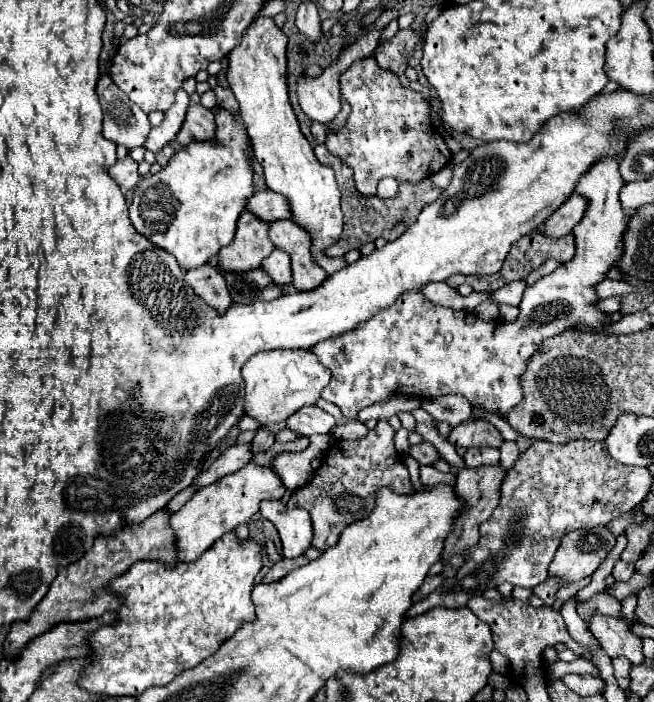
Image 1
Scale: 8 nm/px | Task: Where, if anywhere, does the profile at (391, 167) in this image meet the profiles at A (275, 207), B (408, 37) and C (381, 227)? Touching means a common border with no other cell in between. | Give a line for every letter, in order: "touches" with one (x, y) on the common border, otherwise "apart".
A: apart
B: touches (383, 67)
C: touches (346, 165)

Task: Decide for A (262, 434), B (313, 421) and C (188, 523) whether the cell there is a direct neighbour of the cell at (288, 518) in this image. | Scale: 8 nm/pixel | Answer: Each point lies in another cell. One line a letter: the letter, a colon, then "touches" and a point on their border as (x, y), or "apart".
A: apart
B: apart
C: touches (266, 501)

